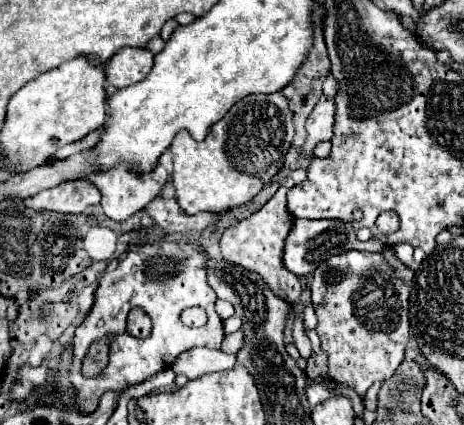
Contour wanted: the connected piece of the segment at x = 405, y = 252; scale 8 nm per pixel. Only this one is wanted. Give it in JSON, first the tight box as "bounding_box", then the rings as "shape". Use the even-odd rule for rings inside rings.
{"bounding_box":[394,244,416,266],"shape":[[[396,244],[394,250],[396,250],[396,256],[398,256],[404,264],[408,264],[408,266],[416,266],[414,260],[412,260],[412,250],[414,250],[414,248],[412,248],[410,244]]]}

